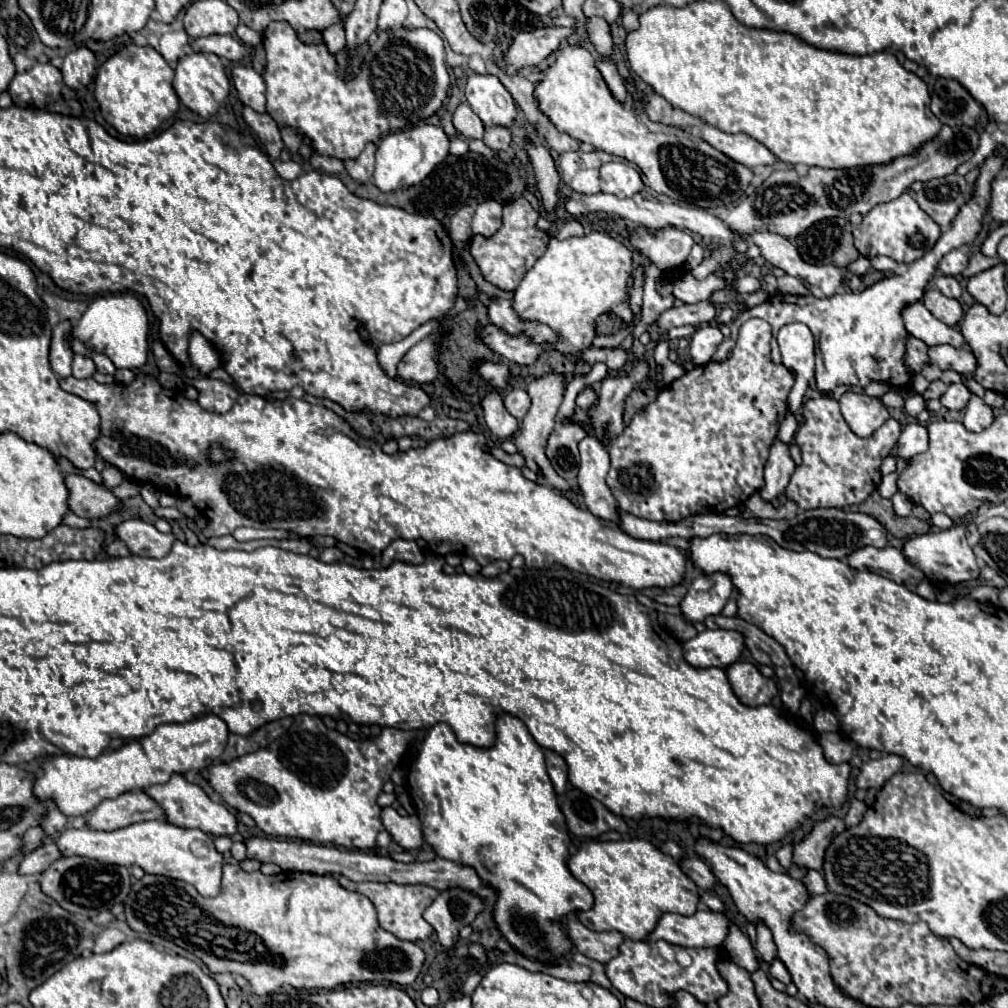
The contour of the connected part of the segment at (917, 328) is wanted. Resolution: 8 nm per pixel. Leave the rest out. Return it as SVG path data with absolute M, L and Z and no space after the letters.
M921 301L903 309L903 321L905 321L905 329L913 337L927 343L929 347L931 345L951 345L957 349L965 347L965 339L961 331L957 327L949 327L939 319L935 319Z

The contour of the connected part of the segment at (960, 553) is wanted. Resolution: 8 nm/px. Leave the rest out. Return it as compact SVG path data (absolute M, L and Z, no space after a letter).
M973 509L971 513L967 513L963 517L961 523L953 525L947 531L937 531L937 533L929 533L929 535L917 535L911 537L905 545L903 545L903 553L905 557L915 563L929 581L937 581L937 583L967 583L967 581L977 581L979 579L979 565L977 559L967 543L967 525L973 523L973 519L977 517L977 509Z

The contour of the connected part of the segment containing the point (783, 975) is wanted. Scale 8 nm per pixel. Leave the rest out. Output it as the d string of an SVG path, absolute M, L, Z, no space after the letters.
M775 959L775 961L771 963L769 973L771 973L775 979L779 979L781 983L785 983L785 985L789 985L789 983L791 983L791 975L789 975L789 971L785 969L785 965L783 965L779 959Z

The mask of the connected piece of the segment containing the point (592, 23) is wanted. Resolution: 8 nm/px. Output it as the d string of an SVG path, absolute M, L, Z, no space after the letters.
M589 19L587 21L587 33L589 33L589 41L595 45L597 53L609 57L613 53L613 39L609 33L609 25L603 19Z

